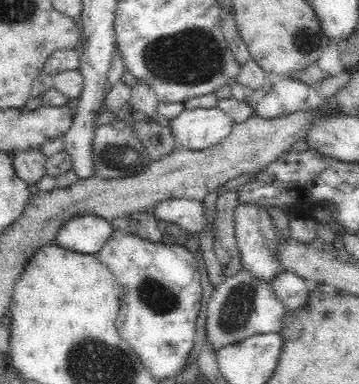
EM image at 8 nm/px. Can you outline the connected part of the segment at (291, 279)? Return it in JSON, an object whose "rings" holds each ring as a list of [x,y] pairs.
{"rings":[[[278,272],[271,281],[271,288],[287,310],[299,310],[307,305],[310,284],[294,272]]]}

